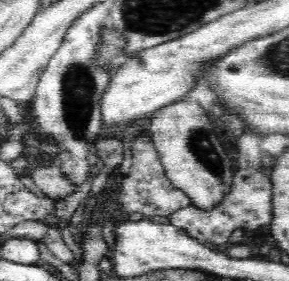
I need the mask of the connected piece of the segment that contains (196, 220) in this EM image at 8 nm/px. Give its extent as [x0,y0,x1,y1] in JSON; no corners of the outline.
[168,134,272,249]

